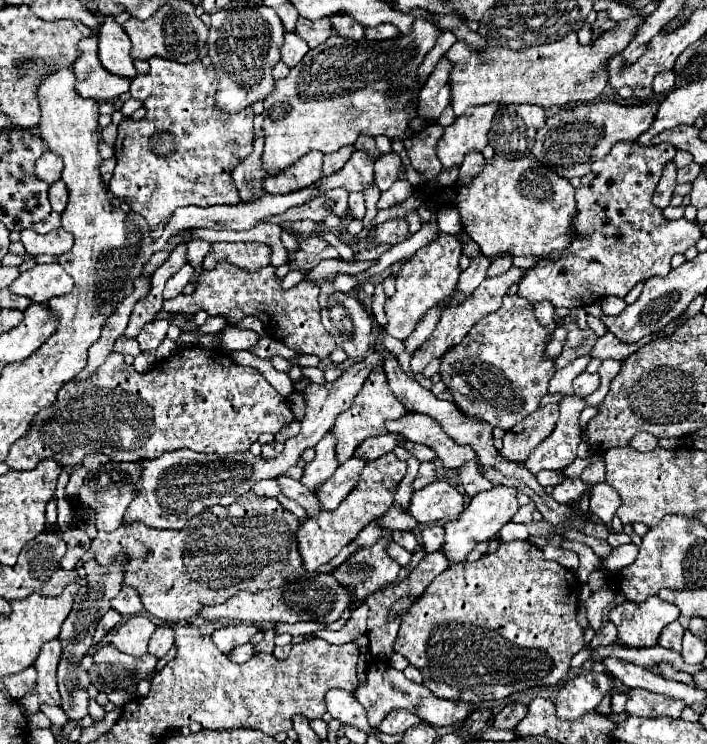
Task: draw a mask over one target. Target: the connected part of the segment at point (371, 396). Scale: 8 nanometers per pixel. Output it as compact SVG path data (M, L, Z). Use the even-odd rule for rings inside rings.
M379 367L379 369L373 369L371 375L367 377L363 389L361 389L361 391L357 393L357 397L353 399L353 405L337 417L337 421L335 421L335 425L333 425L333 429L331 429L331 433L335 433L335 439L337 439L337 447L335 447L335 451L337 451L337 461L343 463L343 461L351 459L353 453L355 453L355 449L357 449L367 437L377 437L377 435L383 435L383 433L385 433L385 425L383 425L383 423L385 423L387 419L399 419L399 417L403 417L405 413L407 413L407 409L405 409L403 403L399 403L397 397L391 393L391 389L389 389L389 385L387 385L387 375L383 373L383 369L381 369L381 367Z

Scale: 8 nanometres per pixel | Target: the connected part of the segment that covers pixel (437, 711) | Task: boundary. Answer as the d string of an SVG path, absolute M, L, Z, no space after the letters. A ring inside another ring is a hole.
M373 659L367 667L367 681L355 689L357 701L367 709L369 725L379 727L379 723L393 711L393 709L407 709L415 713L421 721L433 725L433 727L451 727L457 721L467 719L475 709L467 701L447 701L441 697L435 697L425 685L409 681L401 671L393 669L385 659Z

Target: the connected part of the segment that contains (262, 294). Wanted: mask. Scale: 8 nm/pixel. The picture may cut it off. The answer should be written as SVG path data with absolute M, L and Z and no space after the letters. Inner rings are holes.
M221 263L213 271L201 271L197 279L197 289L191 295L177 295L169 301L163 301L163 311L167 313L189 313L195 315L197 311L207 311L209 315L223 315L229 323L235 323L247 315L255 315L263 321L271 337L283 341L287 347L299 353L311 353L319 359L327 359L335 349L333 337L321 325L319 315L319 285L305 281L289 291L283 291L279 279L275 279L275 267L267 265L265 269L247 273L235 265Z

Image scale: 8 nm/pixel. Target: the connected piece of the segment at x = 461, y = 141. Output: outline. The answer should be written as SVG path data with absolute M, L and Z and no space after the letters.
M481 105L467 109L453 125L445 127L443 137L439 139L435 151L443 163L443 171L461 167L469 151L483 151L487 145L487 133L491 127L493 113L499 105Z

